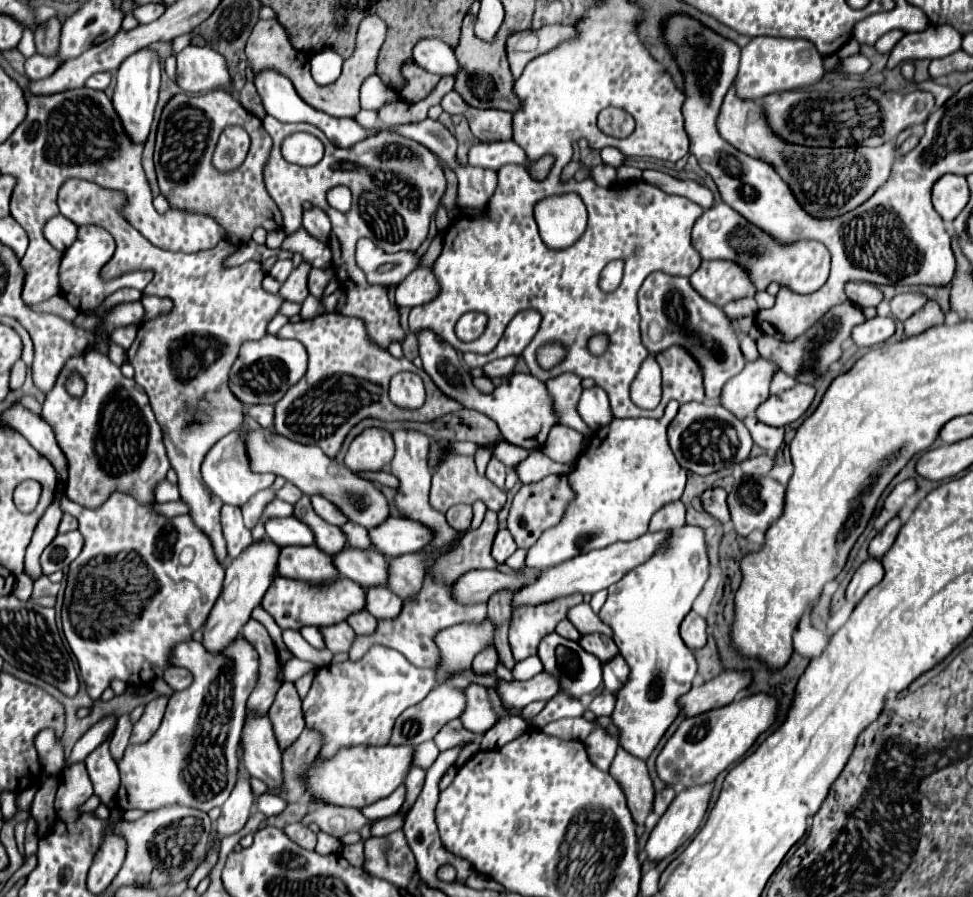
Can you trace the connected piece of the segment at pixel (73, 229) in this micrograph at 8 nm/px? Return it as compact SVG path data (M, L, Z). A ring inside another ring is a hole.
M63 215L53 217L45 225L45 237L47 237L47 241L55 249L59 249L59 251L65 251L65 247L69 247L75 241L77 231L79 231L79 225L75 225L71 219L65 219Z

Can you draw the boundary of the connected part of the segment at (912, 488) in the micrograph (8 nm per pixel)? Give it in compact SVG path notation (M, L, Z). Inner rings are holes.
M907 479L907 481L903 481L903 483L899 483L899 485L891 491L891 495L885 499L883 509L881 509L879 517L875 519L875 529L881 531L893 517L897 517L899 511L903 509L903 505L905 505L905 501L907 501L915 491L917 491L917 481L915 481L915 479Z

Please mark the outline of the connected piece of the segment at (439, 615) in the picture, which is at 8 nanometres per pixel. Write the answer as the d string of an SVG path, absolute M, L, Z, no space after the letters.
M425 577L421 593L417 595L417 599L403 603L403 611L397 619L379 621L379 627L373 635L365 635L365 637L355 639L355 643L349 651L349 661L361 659L365 655L365 651L369 651L369 647L373 647L373 645L383 645L383 647L389 647L389 649L403 653L405 659L409 663L413 663L415 667L435 667L437 665L437 647L433 643L435 633L441 631L443 627L457 625L457 623L467 623L467 621L479 623L485 619L485 615L487 615L487 603L463 607L451 599L451 585L435 583L429 577Z

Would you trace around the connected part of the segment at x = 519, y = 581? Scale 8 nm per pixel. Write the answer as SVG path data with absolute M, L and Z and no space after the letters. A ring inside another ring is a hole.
M477 569L477 571L465 571L455 583L453 583L453 599L461 599L461 603L479 603L481 599L489 599L491 593L497 589L511 589L517 591L529 581L537 577L537 571L523 569L521 575L505 575L501 571L491 569Z

